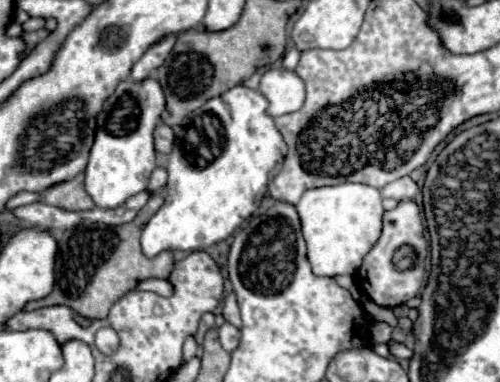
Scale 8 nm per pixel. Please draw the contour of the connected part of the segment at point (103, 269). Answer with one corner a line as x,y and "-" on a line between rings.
153,193
147,205
135,215
133,221
117,227
105,225
81,225
63,231
57,237
57,261
55,261
55,287
53,291
37,301
31,301
25,309
39,309
49,305
67,305
83,317
89,319
103,319
109,315
109,309
115,301
119,301
127,291
135,287
135,281
143,281
149,277
165,279
173,269
173,251
159,253
157,257
149,259
143,255
139,237
141,229
149,221
149,217
163,205
163,195

